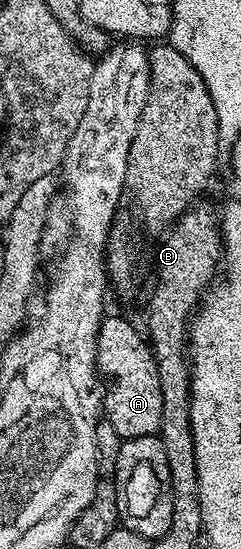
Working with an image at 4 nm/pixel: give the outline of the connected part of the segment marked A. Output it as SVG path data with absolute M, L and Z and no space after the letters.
M107 315L99 325L97 347L97 368L106 380L111 380L105 385L105 420L113 423L120 439L158 434L162 423L161 379L148 338L125 318Z

